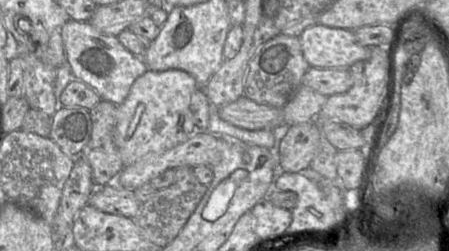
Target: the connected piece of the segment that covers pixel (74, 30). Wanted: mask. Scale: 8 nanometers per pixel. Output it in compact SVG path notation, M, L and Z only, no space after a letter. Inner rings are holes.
M70 19L63 25L61 35L66 59L74 76L93 88L104 101L120 105L134 81L149 70L141 56L133 55L117 37L99 32L90 22Z

